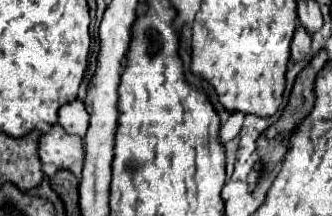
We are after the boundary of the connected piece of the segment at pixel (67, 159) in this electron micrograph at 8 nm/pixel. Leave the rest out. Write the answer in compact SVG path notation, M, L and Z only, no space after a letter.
M54 124L52 130L40 138L38 154L44 164L70 170L72 164L84 162L84 144L80 136L68 134L60 124Z

